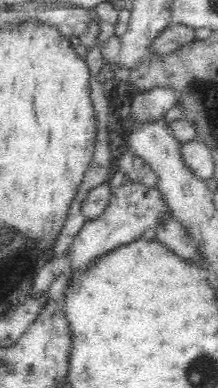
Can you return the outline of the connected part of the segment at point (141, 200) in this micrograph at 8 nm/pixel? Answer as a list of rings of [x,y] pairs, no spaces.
[[[127,181],[111,189],[106,212],[96,220],[87,220],[69,245],[68,252],[72,258],[71,271],[84,270],[98,256],[108,254],[115,247],[132,242],[134,239],[143,238],[143,232],[153,228],[158,217],[166,212],[168,210],[163,205],[157,187],[148,188],[138,182]]]

